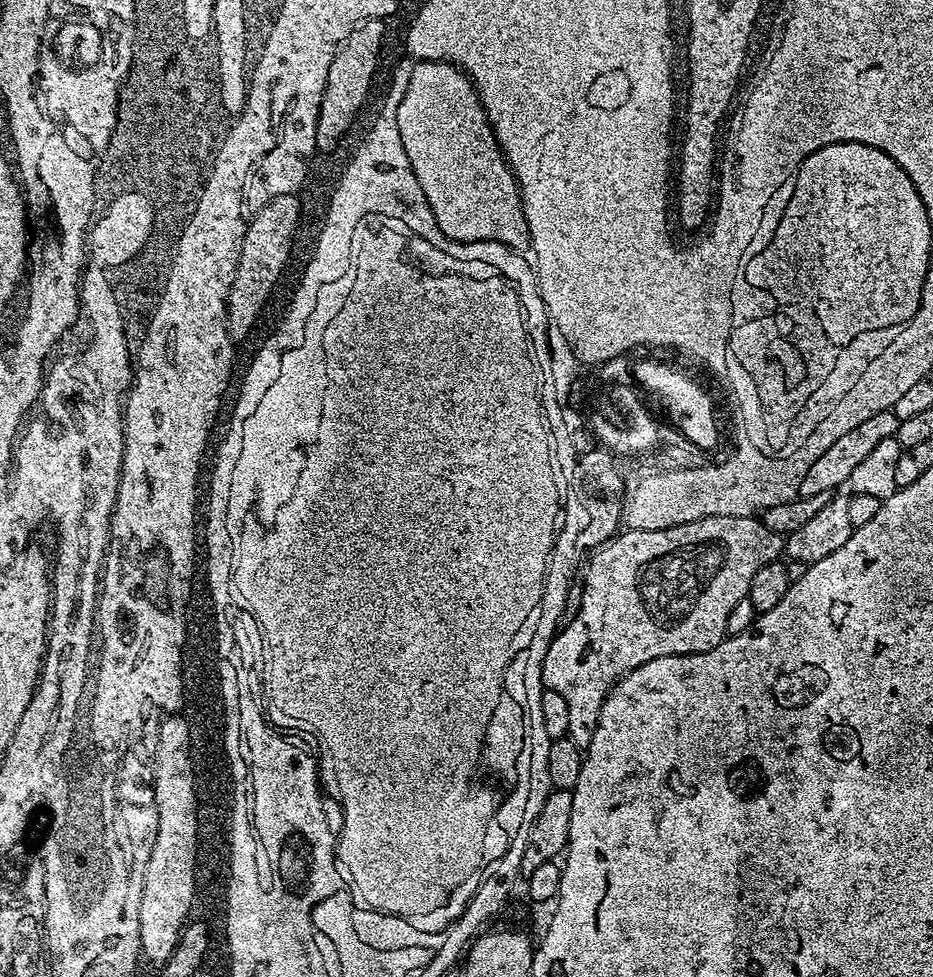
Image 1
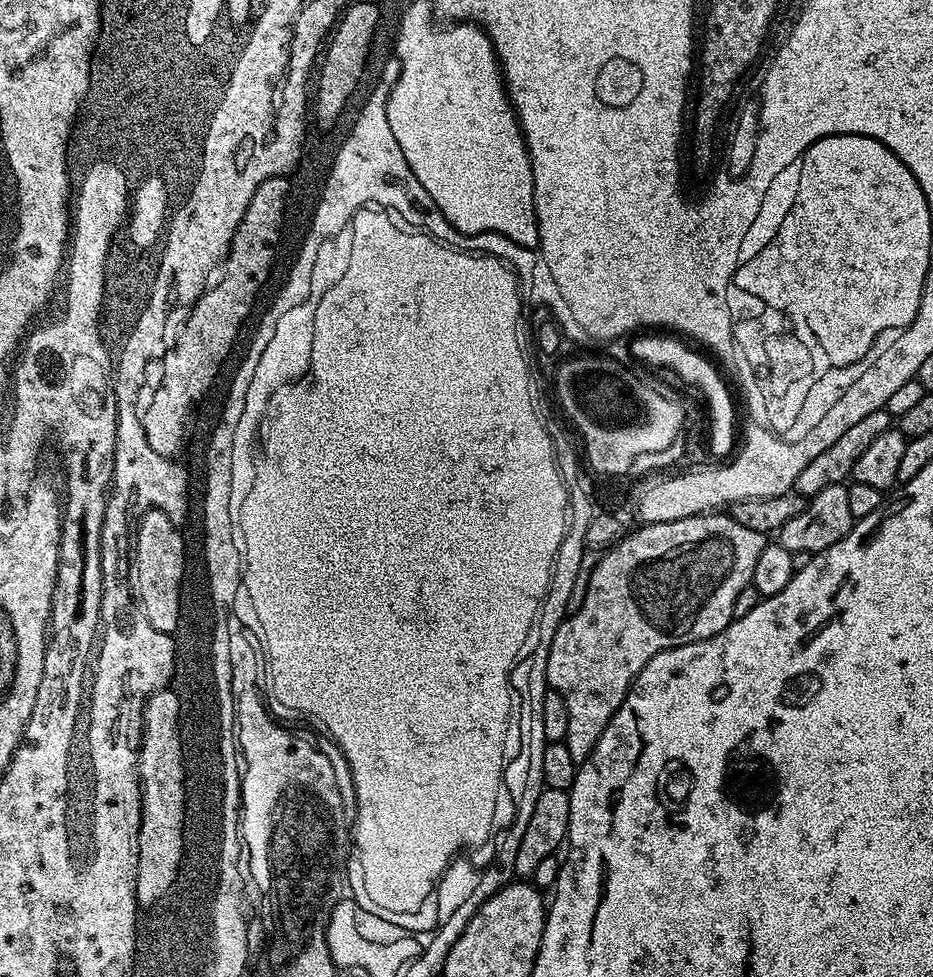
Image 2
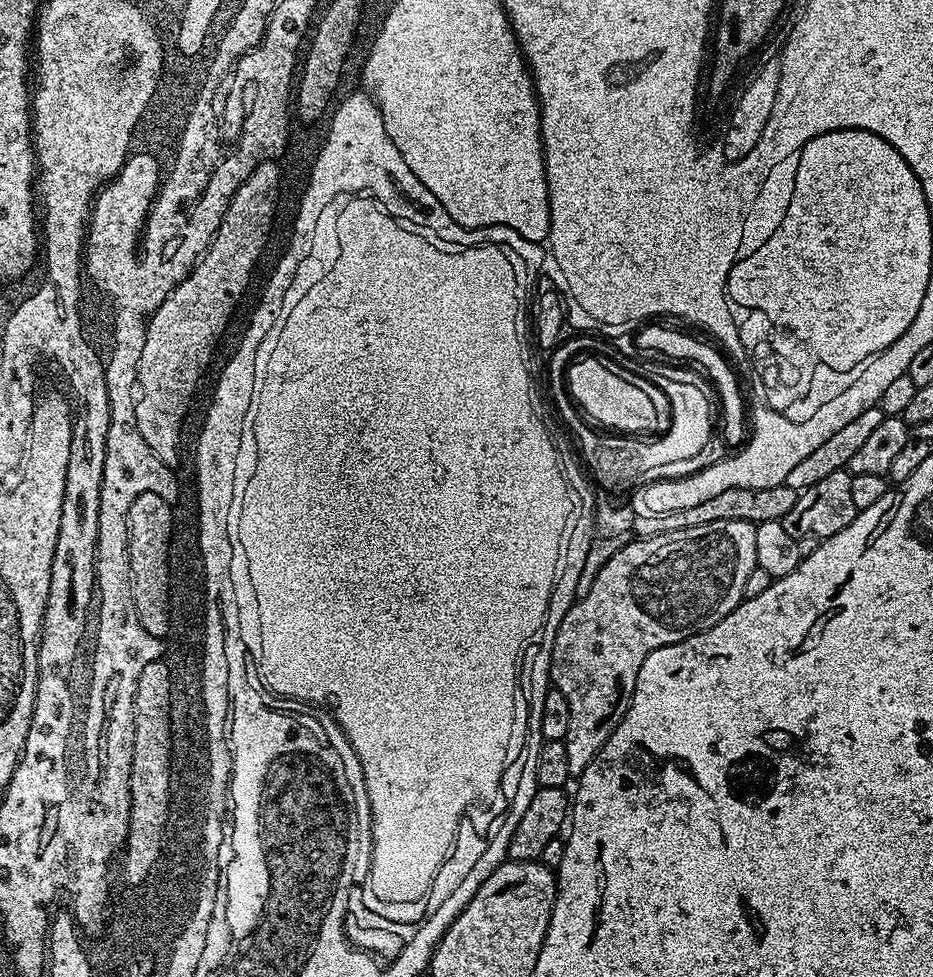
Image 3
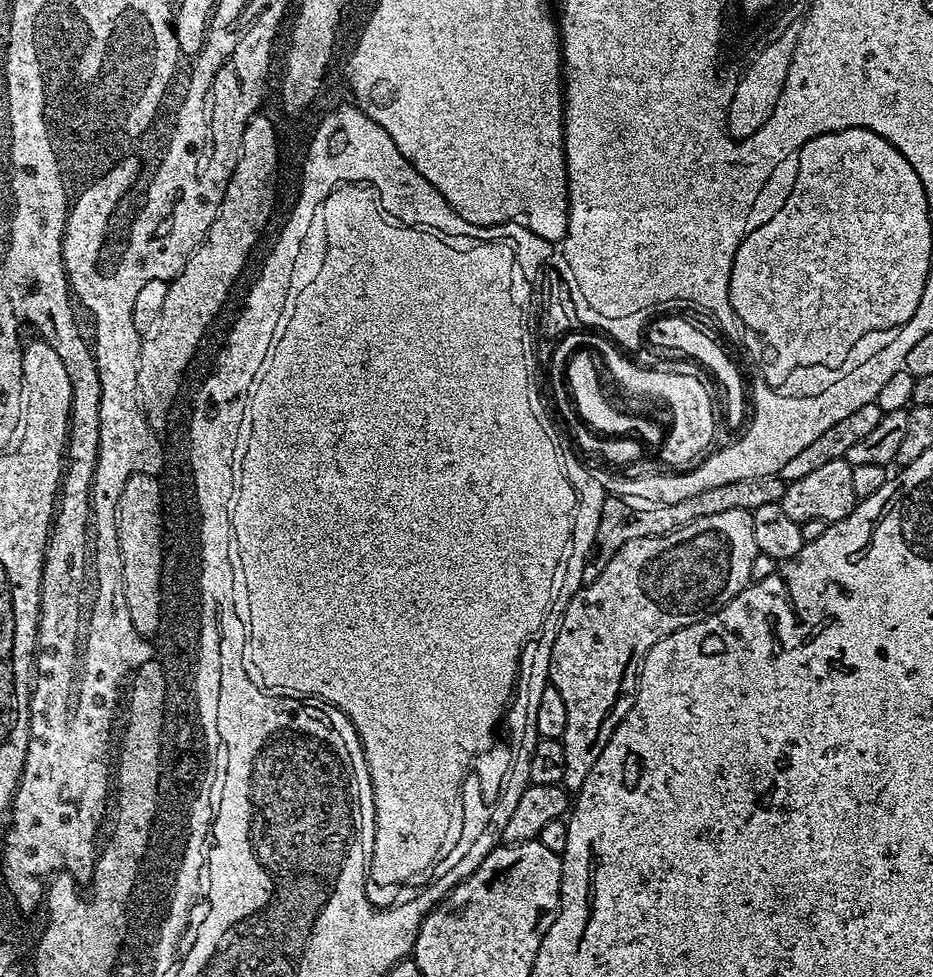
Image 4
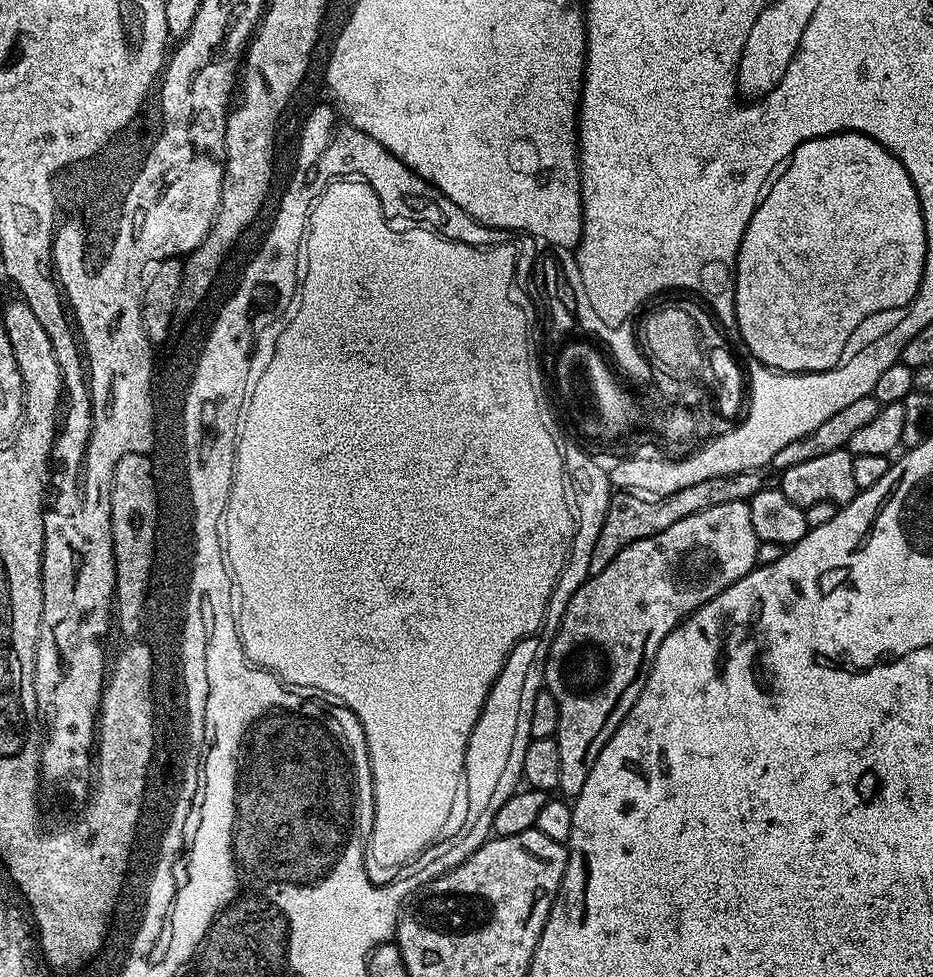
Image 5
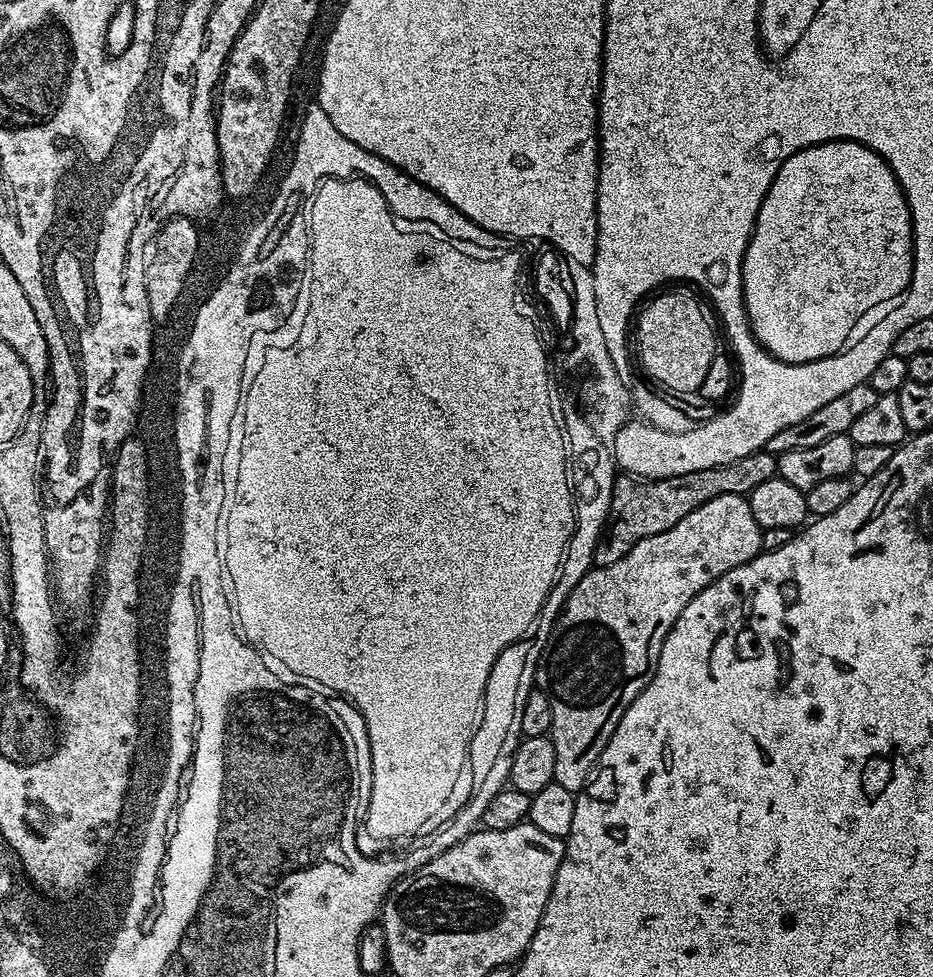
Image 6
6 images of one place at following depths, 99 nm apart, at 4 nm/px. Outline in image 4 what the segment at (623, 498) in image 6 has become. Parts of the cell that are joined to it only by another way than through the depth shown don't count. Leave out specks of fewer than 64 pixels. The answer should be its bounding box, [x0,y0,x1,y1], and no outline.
[581,474,786,586]

